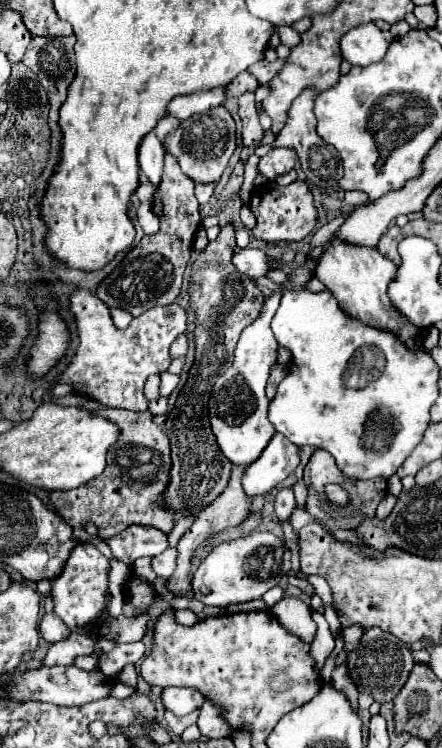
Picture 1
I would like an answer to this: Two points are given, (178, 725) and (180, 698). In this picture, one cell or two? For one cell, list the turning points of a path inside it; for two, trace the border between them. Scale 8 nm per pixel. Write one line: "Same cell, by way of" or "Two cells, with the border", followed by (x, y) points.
Two cells, with the border (166, 711), (170, 711), (173, 715), (179, 717), (187, 716), (188, 714), (190, 714), (190, 712), (198, 711)

